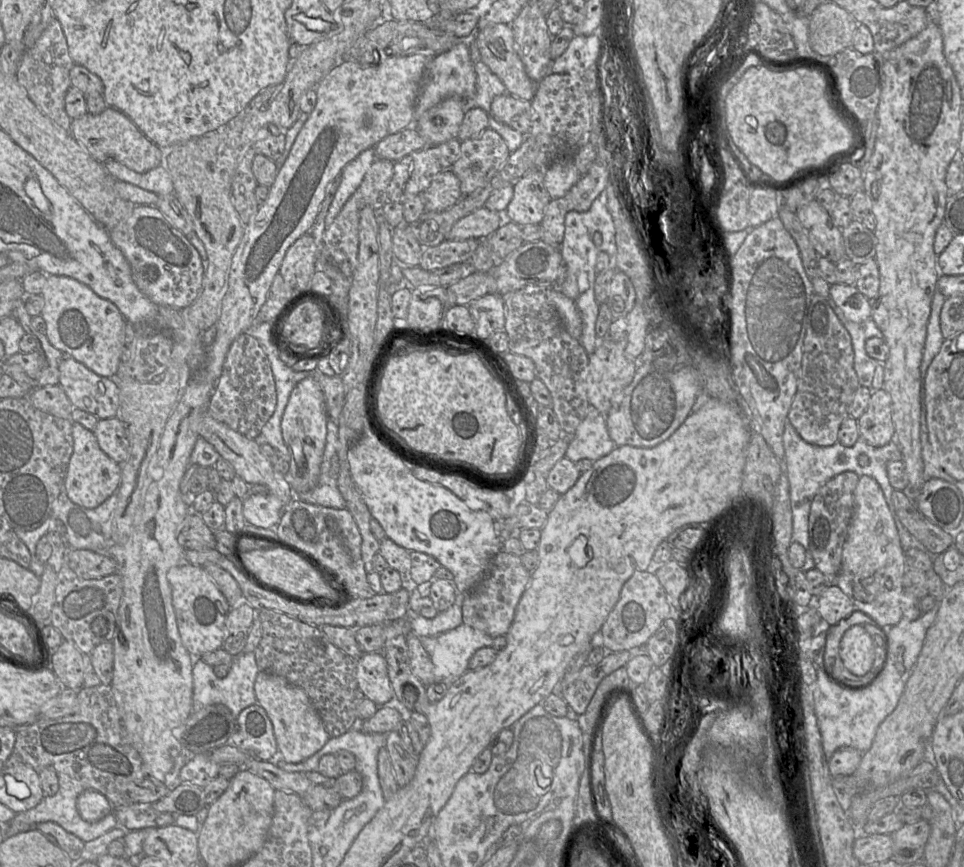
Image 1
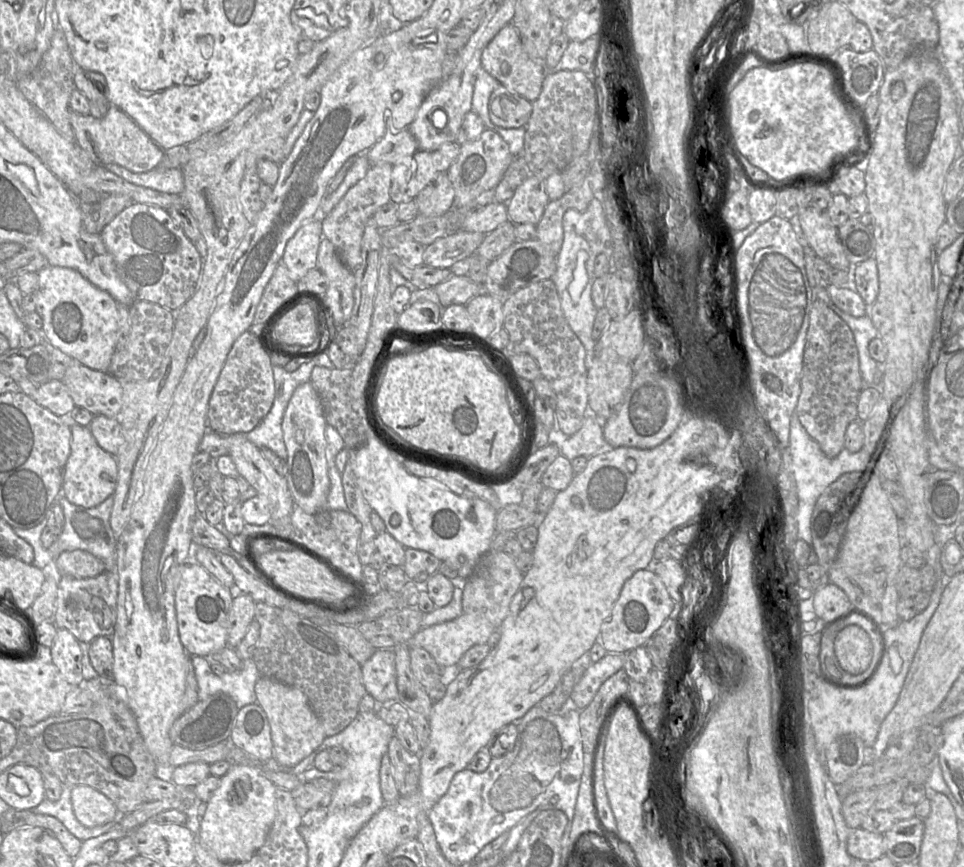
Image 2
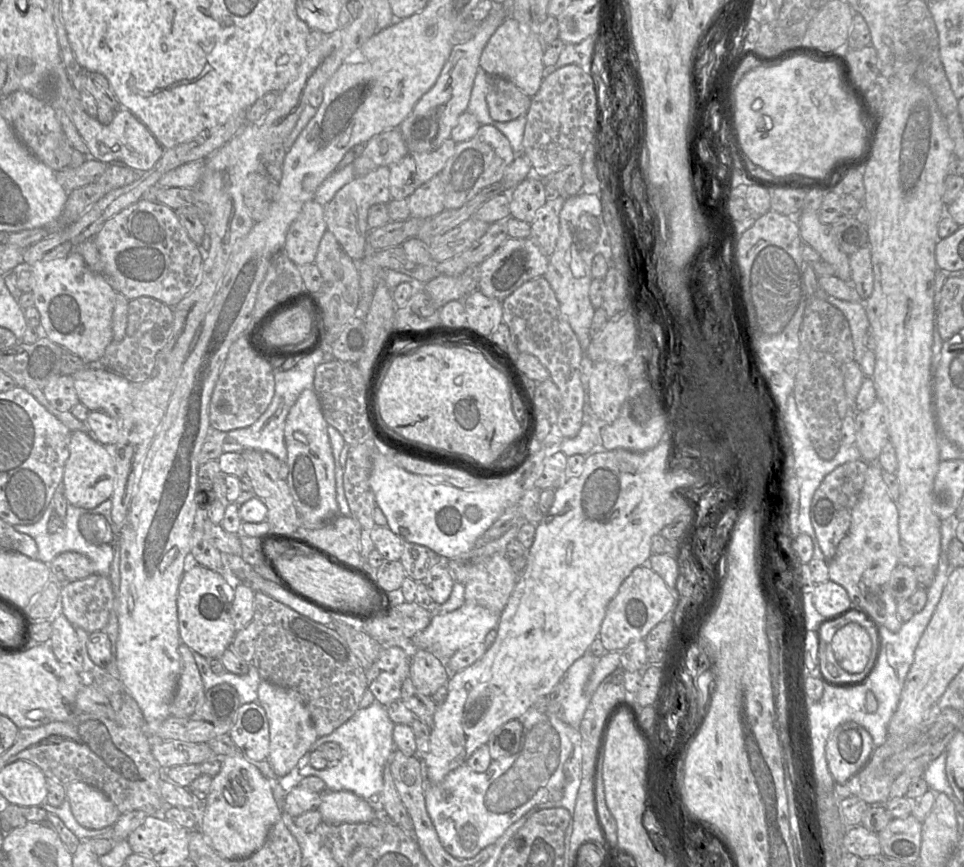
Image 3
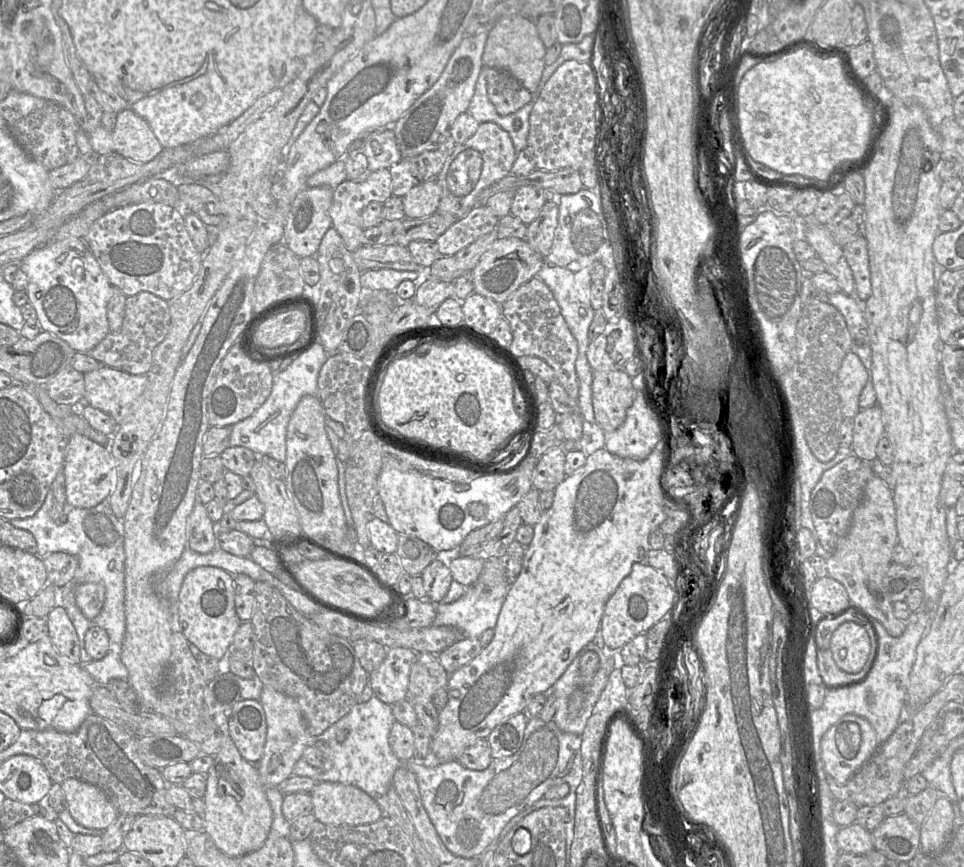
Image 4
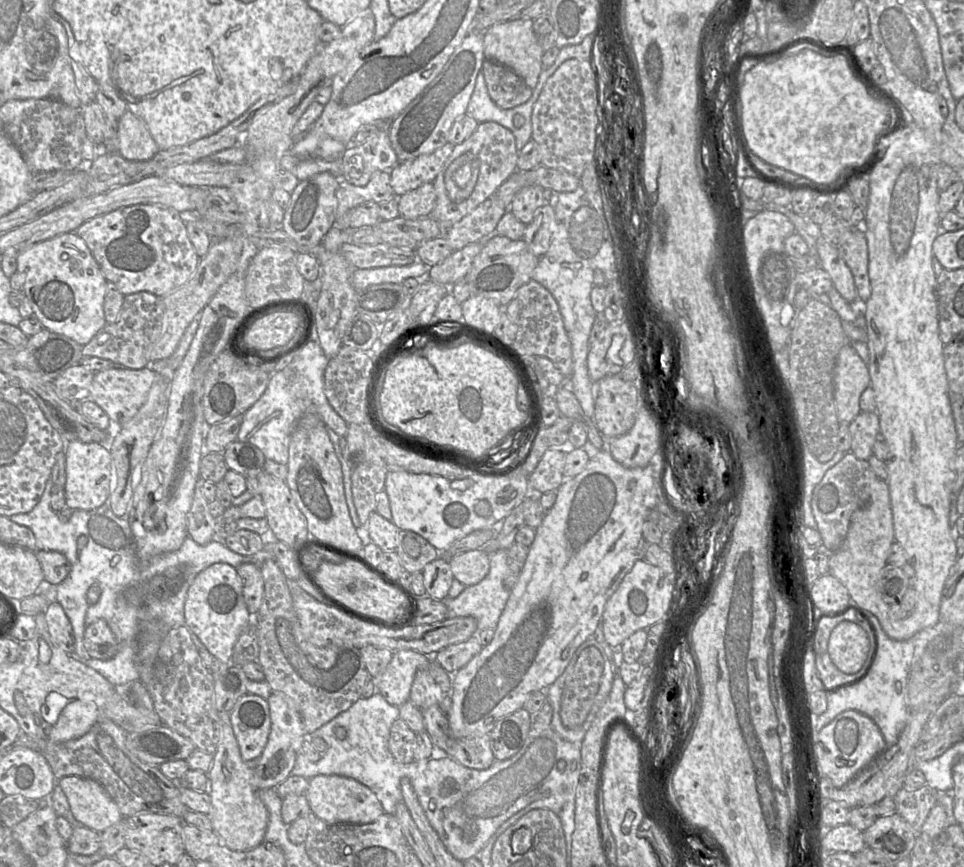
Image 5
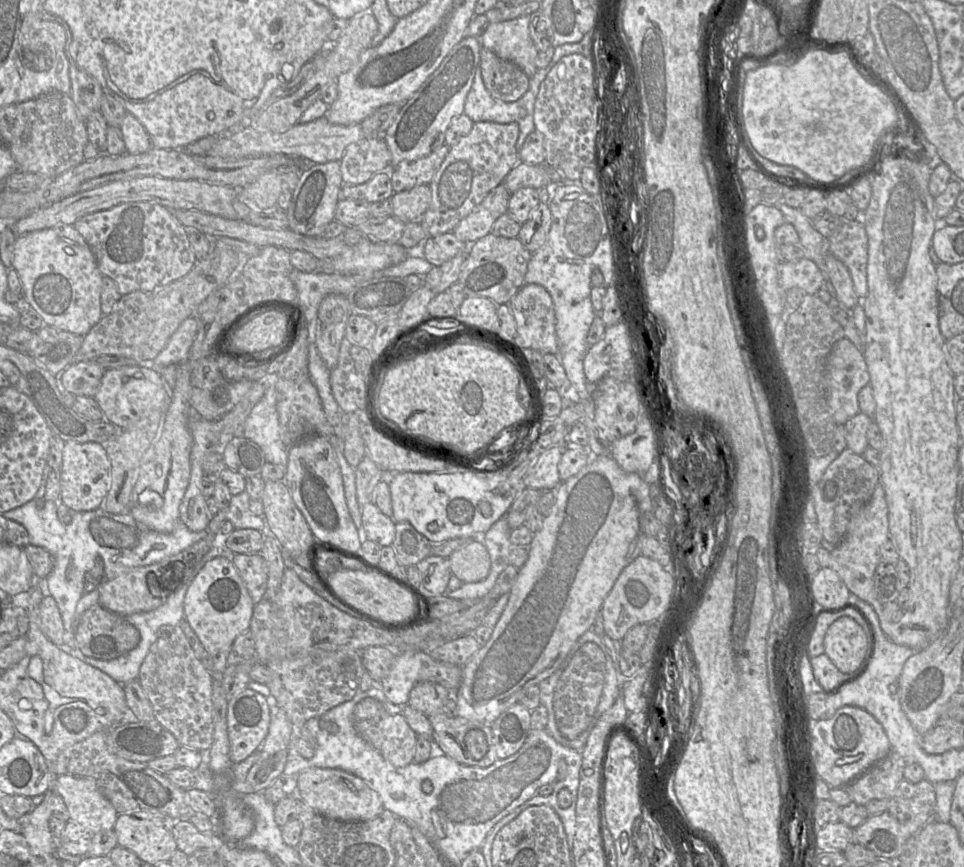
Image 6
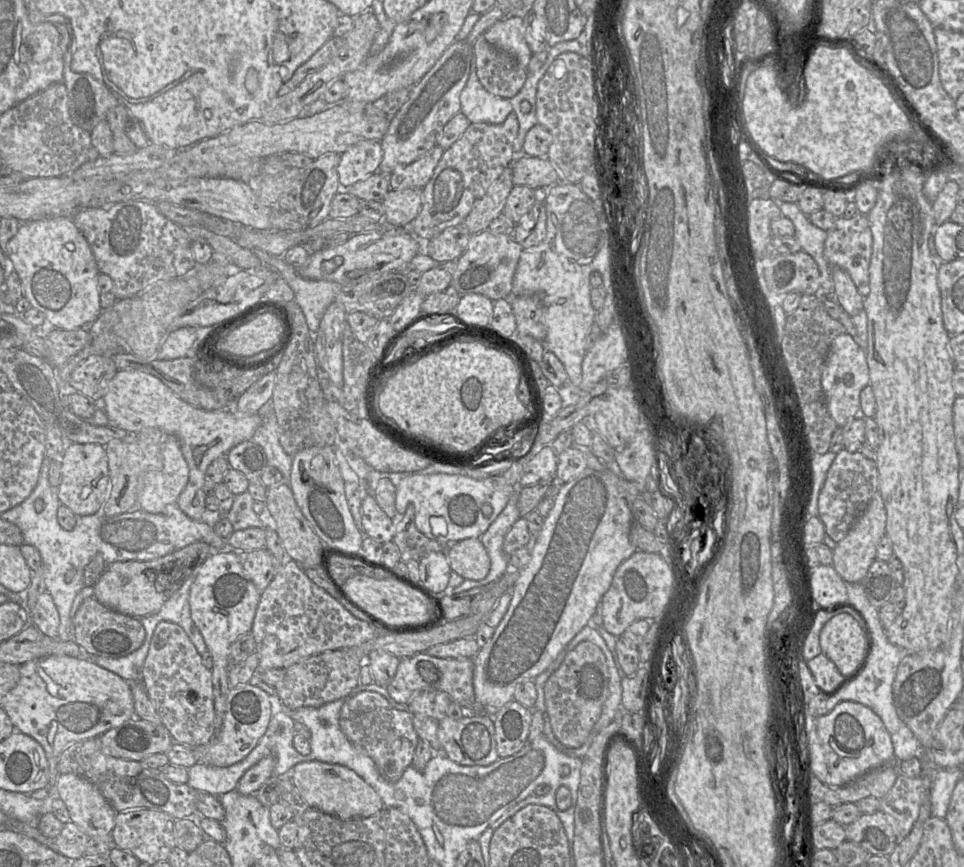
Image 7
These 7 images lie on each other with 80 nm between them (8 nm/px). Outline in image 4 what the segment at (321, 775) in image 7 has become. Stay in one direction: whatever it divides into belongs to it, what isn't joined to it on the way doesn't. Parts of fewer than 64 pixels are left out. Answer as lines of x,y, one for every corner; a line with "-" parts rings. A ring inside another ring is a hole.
320,782
310,792
316,820
326,825
365,825
377,822
382,811
376,801
358,787

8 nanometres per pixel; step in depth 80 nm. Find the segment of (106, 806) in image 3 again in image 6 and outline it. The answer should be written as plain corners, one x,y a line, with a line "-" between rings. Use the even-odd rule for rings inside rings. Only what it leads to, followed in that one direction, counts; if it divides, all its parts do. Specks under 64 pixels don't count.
60,775
57,791
71,820
94,834
114,829
118,813
93,778

